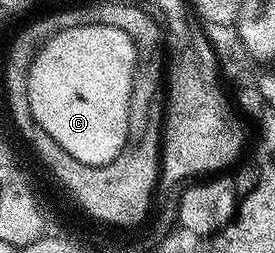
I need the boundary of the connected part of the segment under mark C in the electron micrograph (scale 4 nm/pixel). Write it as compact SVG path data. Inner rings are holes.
M84 26L70 28L66 32L58 32L58 36L50 39L36 53L36 59L30 68L30 76L28 77L28 103L30 104L32 119L56 143L65 146L66 151L70 152L70 156L74 156L74 160L82 160L82 164L90 164L91 166L110 164L110 160L114 160L119 152L121 152L123 145L126 144L125 115L128 113L128 105L130 104L130 92L134 89L132 77L134 76L135 66L136 48L131 42L130 36L126 36L126 32L122 32L118 28L114 28L113 26Z

